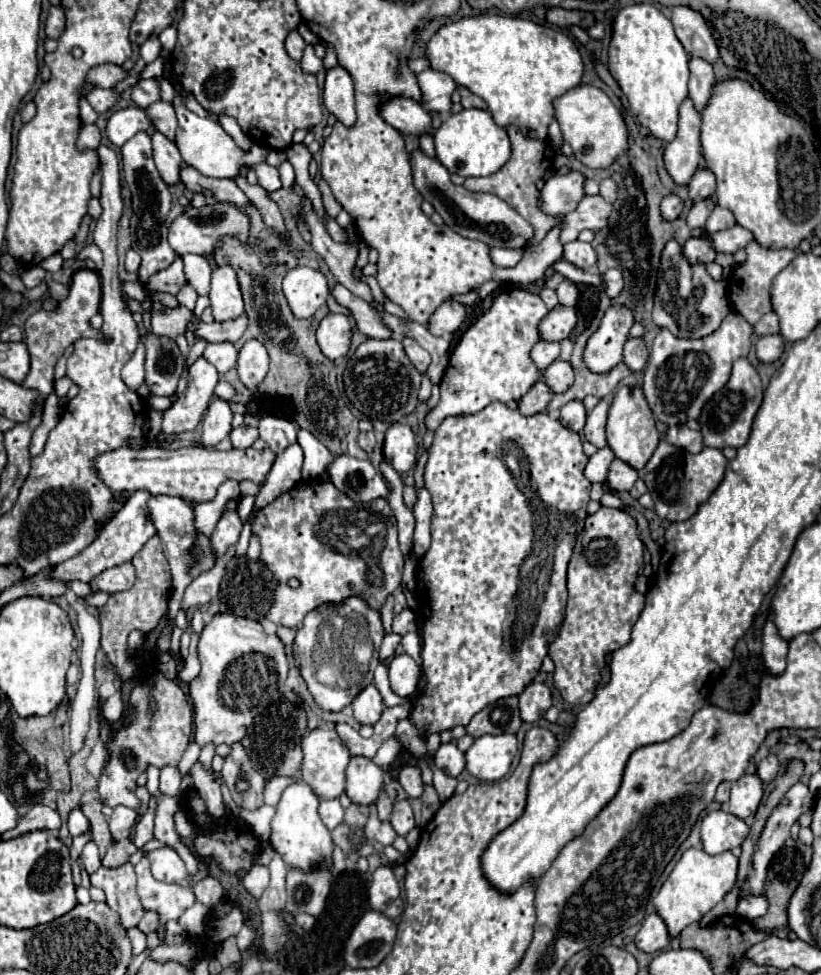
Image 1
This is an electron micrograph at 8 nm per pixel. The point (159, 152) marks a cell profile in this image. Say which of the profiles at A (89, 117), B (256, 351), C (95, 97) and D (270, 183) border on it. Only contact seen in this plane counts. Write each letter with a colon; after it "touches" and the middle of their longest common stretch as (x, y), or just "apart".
A: apart
B: apart
C: apart
D: apart

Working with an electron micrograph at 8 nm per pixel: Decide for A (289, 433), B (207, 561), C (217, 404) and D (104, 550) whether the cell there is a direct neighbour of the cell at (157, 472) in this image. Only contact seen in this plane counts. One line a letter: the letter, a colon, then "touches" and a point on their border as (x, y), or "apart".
A: touches (271, 450)
B: touches (168, 494)
C: touches (208, 447)
D: touches (142, 490)

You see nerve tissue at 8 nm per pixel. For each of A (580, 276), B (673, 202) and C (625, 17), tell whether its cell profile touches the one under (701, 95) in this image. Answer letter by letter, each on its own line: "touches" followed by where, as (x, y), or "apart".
A: apart
B: apart
C: touches (689, 78)

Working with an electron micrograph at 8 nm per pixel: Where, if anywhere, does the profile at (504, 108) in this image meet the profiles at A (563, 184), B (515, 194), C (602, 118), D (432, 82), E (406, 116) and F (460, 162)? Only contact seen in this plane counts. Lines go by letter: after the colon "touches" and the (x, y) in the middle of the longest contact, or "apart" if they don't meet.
A: apart
B: touches (524, 135)
C: touches (560, 95)
D: touches (445, 73)
E: apart
F: touches (494, 120)

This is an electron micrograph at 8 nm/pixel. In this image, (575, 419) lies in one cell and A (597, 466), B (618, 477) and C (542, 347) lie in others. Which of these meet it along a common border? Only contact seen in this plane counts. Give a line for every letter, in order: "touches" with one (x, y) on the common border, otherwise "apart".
A: apart
B: apart
C: apart

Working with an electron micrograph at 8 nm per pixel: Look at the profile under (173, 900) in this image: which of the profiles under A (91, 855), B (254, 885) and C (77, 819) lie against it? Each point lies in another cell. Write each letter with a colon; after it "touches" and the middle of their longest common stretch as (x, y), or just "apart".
A: apart
B: apart
C: apart

